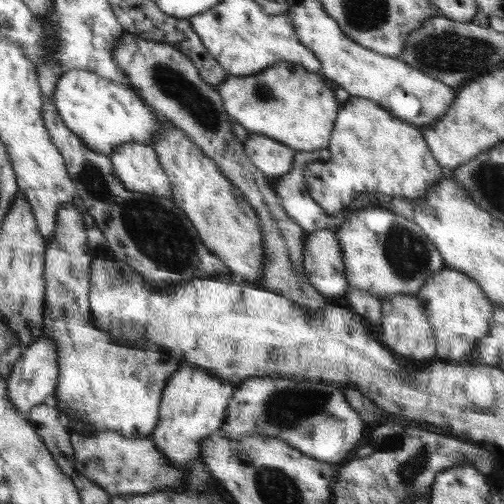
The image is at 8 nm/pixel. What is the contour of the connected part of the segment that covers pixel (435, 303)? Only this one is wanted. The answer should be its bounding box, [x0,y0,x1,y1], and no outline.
[416,267,494,360]

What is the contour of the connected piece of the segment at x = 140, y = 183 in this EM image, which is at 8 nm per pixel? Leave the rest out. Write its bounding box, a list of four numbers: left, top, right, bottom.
[110,142,172,201]

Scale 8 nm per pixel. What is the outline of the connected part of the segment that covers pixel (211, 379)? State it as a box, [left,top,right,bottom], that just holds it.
[150,361,237,468]

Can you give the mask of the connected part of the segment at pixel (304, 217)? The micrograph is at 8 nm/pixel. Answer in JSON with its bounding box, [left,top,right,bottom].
[272,148,340,234]

